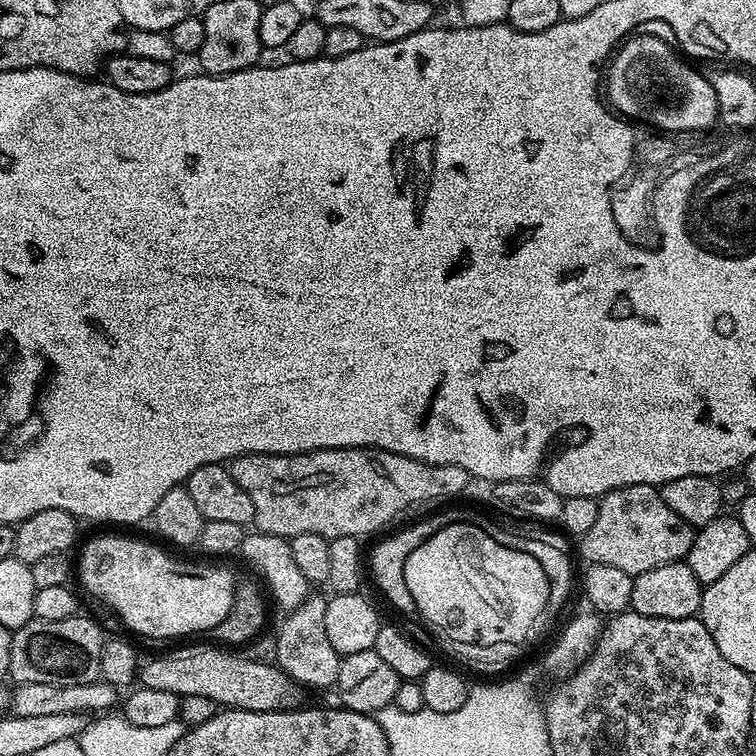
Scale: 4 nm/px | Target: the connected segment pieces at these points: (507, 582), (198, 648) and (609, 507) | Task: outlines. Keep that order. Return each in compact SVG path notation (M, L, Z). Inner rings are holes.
M456 524L438 530L404 561L406 586L410 589L410 598L414 598L418 616L445 634L480 636L480 644L486 644L486 636L514 636L514 628L528 632L538 622L549 619L552 578L539 555L502 546L474 524Z
M188 642L185 648L176 648L165 656L145 659L138 680L150 690L170 690L180 697L203 694L218 706L241 708L255 712L282 712L292 710L301 703L302 688L275 663L254 662L247 654L237 654L220 646L207 648L204 644Z
M635 484L634 486L622 486L615 488L599 497L598 519L590 530L586 530L584 536L579 537L580 556L588 564L598 566L615 566L617 570L626 570L626 574L632 577L638 574L646 574L646 570L654 570L654 566L666 566L683 561L688 555L692 545L694 529L686 523L666 502L662 502L659 491L651 484Z

